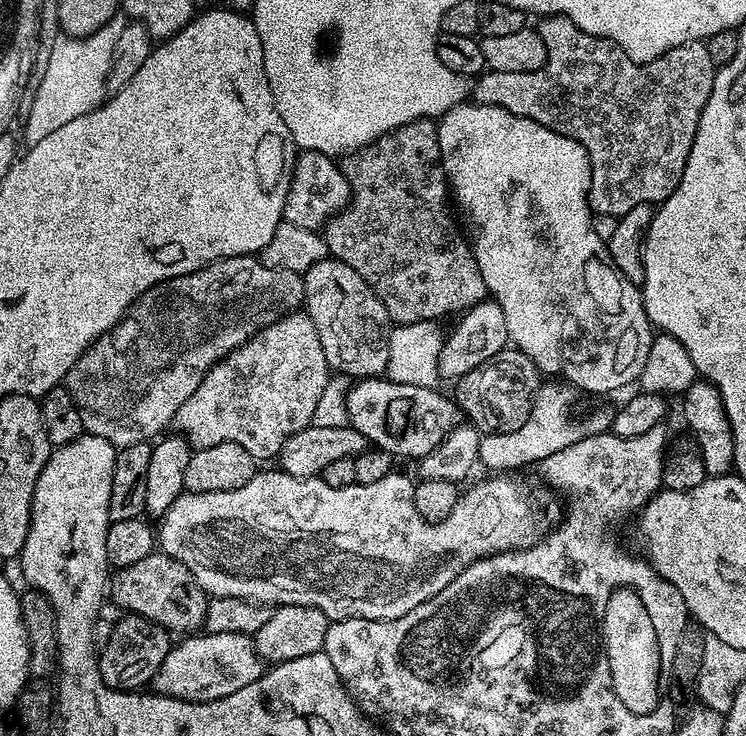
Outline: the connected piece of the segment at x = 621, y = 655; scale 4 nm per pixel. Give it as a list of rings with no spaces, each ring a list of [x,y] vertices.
[[[614,582],[604,600],[606,614],[606,644],[610,648],[614,686],[620,698],[634,712],[662,712],[673,704],[668,696],[668,682],[672,679],[672,664],[662,656],[660,634],[652,622],[648,606],[640,588],[630,582]]]

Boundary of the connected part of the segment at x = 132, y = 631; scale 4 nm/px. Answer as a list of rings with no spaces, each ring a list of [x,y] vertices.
[[[124,614],[121,617],[121,620],[117,619],[114,623],[110,642],[99,649],[100,673],[106,686],[116,688],[119,692],[134,692],[151,685],[158,666],[162,666],[174,640],[167,629],[152,623],[145,616]]]

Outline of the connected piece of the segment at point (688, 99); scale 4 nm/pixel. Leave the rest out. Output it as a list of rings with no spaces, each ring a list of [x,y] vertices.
[[[565,16],[543,17],[539,21],[538,31],[548,51],[548,57],[543,66],[533,72],[523,72],[522,74],[493,72],[491,70],[485,71],[471,85],[471,99],[481,104],[505,108],[506,110],[510,110],[510,114],[518,114],[522,118],[530,118],[534,122],[538,122],[558,134],[577,140],[586,150],[586,154],[590,158],[588,206],[596,216],[614,216],[619,218],[627,214],[630,210],[634,210],[634,206],[642,206],[643,204],[659,205],[660,201],[665,200],[676,189],[678,182],[682,178],[682,170],[686,170],[686,158],[690,158],[690,146],[694,146],[694,134],[698,134],[698,122],[702,118],[702,110],[710,98],[710,90],[714,90],[714,78],[716,77],[718,66],[714,62],[710,62],[710,50],[708,49],[707,43],[703,40],[686,42],[682,46],[674,46],[674,50],[662,54],[654,62],[650,62],[649,64],[635,64],[633,60],[626,58],[626,54],[621,51],[617,44],[601,36],[586,34],[586,30],[578,30],[578,26],[574,26],[574,22],[570,22],[570,18],[566,18]]]

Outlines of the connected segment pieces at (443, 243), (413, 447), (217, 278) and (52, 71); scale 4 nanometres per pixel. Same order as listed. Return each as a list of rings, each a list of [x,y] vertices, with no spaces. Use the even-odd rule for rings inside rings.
[[[415,120],[409,124],[403,124],[401,128],[395,128],[393,132],[378,137],[374,143],[368,144],[364,148],[357,148],[355,152],[347,153],[343,157],[342,167],[346,182],[352,191],[352,199],[349,200],[347,208],[343,208],[333,220],[324,225],[322,239],[328,247],[329,257],[346,262],[346,266],[350,266],[354,270],[358,270],[358,274],[362,274],[362,278],[368,283],[370,290],[374,290],[374,294],[378,294],[382,306],[386,306],[386,314],[392,319],[393,325],[413,324],[427,320],[439,321],[440,316],[448,316],[451,312],[463,313],[486,299],[488,287],[486,282],[482,282],[478,262],[474,262],[472,246],[468,243],[465,233],[458,227],[453,209],[450,207],[450,189],[448,180],[444,176],[444,167],[440,165],[438,134],[436,133],[436,124],[432,120]]]
[[[387,378],[357,379],[348,389],[346,414],[349,425],[366,437],[369,445],[389,452],[393,458],[409,456],[412,462],[430,454],[430,450],[441,444],[462,420],[455,399],[448,397],[447,400],[440,390],[410,386]]]
[[[256,256],[216,260],[190,274],[154,285],[132,303],[115,326],[82,353],[68,372],[66,387],[82,414],[85,433],[106,438],[117,450],[143,440],[155,441],[165,431],[163,428],[175,421],[182,404],[202,386],[202,380],[218,361],[225,360],[235,348],[275,320],[297,311],[304,297],[301,273],[271,268]]]
[[[116,13],[106,26],[92,35],[73,37],[61,35],[54,44],[47,71],[37,88],[30,117],[23,123],[24,138],[29,147],[42,142],[52,131],[66,126],[76,118],[101,106],[107,97],[110,62],[113,61],[115,43],[128,23],[123,13]]]

